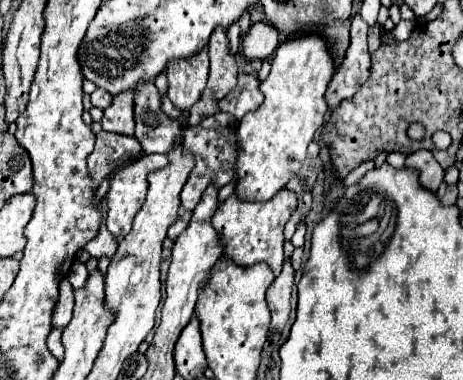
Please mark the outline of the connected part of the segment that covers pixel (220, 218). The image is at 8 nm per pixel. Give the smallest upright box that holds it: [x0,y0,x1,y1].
[214,189,296,275]

